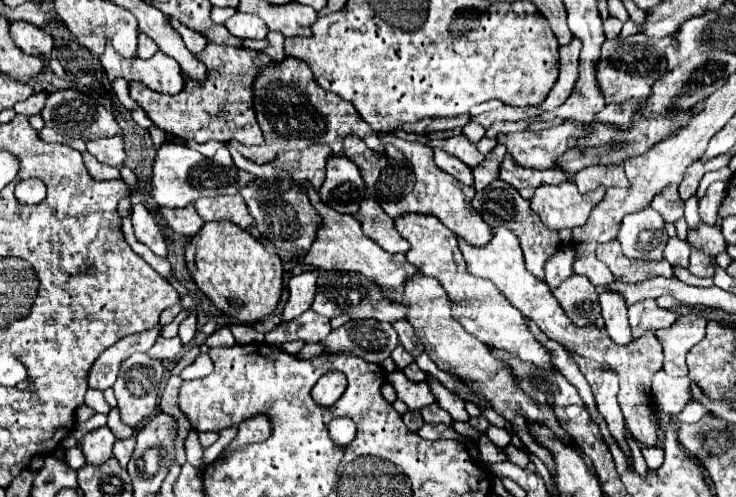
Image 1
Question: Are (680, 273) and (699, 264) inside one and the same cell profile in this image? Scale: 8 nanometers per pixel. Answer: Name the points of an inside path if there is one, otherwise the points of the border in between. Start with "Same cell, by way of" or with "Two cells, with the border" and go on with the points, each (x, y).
Two cells, with the border (687, 268), (694, 276), (700, 277), (702, 280), (711, 279)

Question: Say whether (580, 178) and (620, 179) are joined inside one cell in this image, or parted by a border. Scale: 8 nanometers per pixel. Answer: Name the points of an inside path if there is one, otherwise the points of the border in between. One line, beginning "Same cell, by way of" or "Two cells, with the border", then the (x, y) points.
Same cell, by way of (600, 176)

